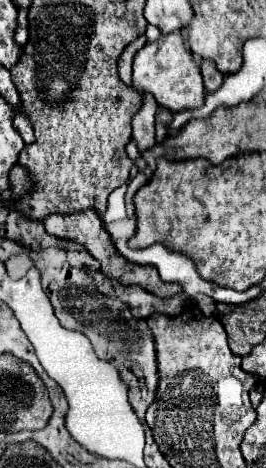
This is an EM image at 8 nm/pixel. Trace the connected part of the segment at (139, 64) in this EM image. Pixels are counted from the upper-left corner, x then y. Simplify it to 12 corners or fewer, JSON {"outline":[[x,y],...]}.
{"outline":[[179,33],[137,51],[133,87],[173,113],[205,101]]}

